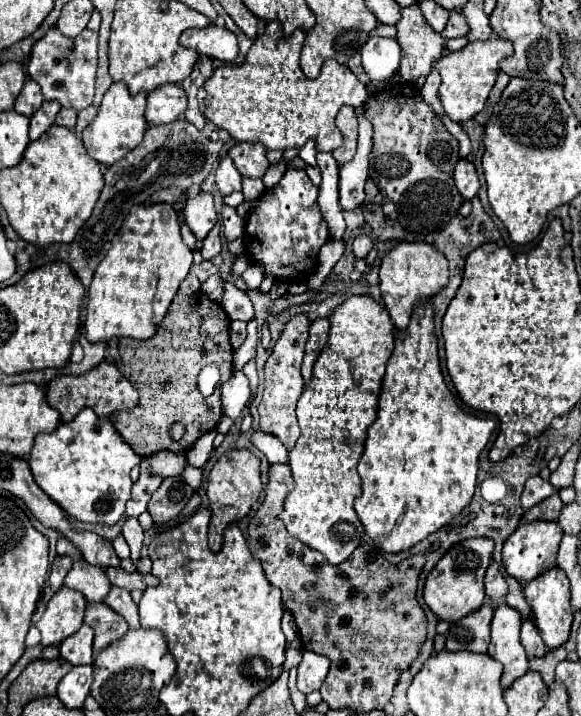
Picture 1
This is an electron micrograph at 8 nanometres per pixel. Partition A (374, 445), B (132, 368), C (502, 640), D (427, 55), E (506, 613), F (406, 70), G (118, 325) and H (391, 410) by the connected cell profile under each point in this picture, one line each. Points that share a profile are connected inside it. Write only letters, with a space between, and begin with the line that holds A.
A H
B
C E
D F
G

